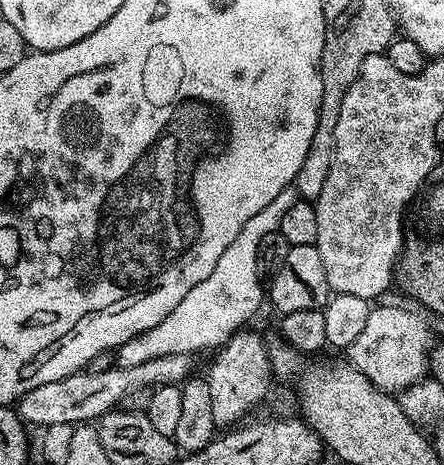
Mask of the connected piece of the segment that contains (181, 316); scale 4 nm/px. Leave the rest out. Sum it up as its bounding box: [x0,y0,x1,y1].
[114,187,299,367]

